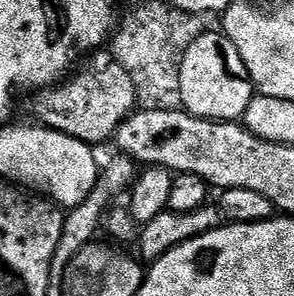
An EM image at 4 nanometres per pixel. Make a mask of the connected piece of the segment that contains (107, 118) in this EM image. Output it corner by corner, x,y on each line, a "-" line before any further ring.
98,50
85,62
82,72
74,71
60,86
38,91
34,95
37,97
33,100
33,112
44,127
70,135
87,145
98,146
108,140
110,143
121,123
133,115
138,107
137,88
131,73
108,51

